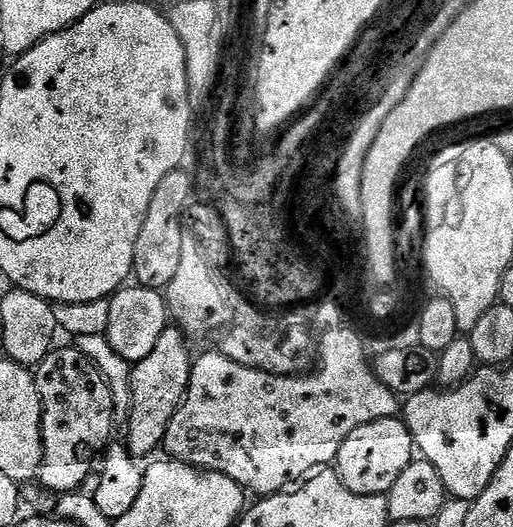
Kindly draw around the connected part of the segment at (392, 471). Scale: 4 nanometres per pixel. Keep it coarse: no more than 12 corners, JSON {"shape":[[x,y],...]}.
{"shape":[[401,417],[364,424],[340,444],[344,488],[386,495],[415,461]]}

